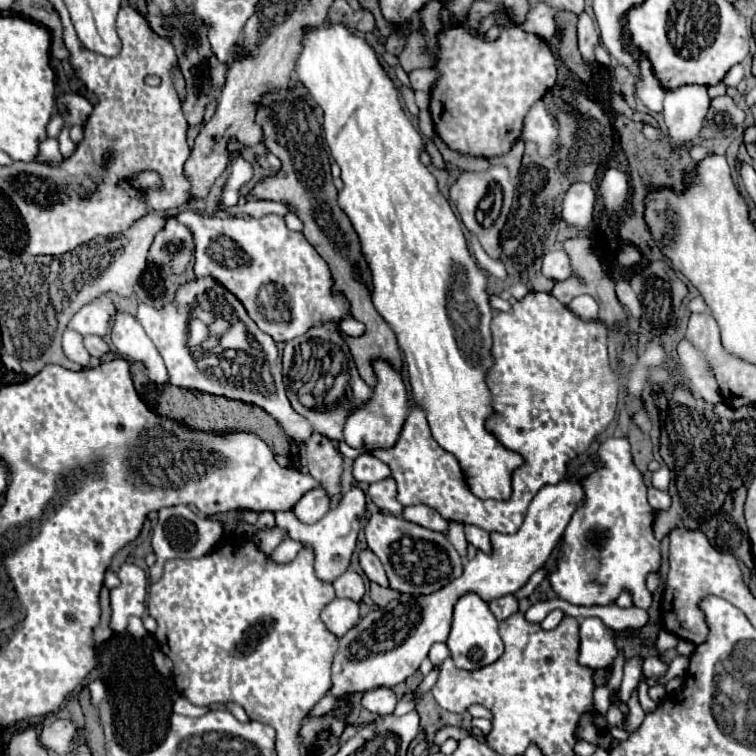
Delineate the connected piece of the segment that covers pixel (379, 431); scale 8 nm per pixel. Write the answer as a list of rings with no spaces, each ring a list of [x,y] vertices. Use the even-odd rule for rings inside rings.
[[[375,358],[371,362],[377,384],[373,388],[373,396],[369,402],[365,402],[361,408],[353,410],[345,422],[345,442],[353,448],[387,448],[395,444],[395,438],[399,436],[399,430],[403,428],[403,422],[409,412],[409,402],[407,402],[407,390],[403,384],[401,374],[383,358]]]

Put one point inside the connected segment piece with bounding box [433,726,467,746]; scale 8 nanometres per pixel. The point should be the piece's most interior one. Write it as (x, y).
(449, 731)

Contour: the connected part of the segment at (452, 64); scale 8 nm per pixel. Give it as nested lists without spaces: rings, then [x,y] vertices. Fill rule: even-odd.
[[[441,8],[441,22],[443,28],[437,32],[437,48],[435,48],[435,66],[439,70],[439,76],[431,88],[431,118],[435,122],[435,134],[455,152],[461,156],[505,156],[511,146],[521,138],[523,122],[529,112],[529,108],[539,102],[547,90],[551,90],[557,82],[557,60],[547,46],[543,38],[537,34],[525,32],[515,20],[507,18],[507,12],[503,14],[489,14],[483,20],[479,20],[477,28],[469,28],[465,24],[449,24],[449,8]],[[499,18],[507,18],[507,24],[501,28],[501,34],[497,40],[485,40],[487,30],[497,26]],[[453,48],[451,58],[443,62],[445,52]]]

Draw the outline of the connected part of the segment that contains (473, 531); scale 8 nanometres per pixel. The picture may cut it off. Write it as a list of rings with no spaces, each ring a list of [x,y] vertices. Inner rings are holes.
[[[467,524],[465,526],[465,536],[467,536],[467,542],[473,544],[477,550],[481,550],[485,554],[493,552],[493,546],[491,546],[491,540],[489,540],[489,532],[485,532],[483,528]]]

